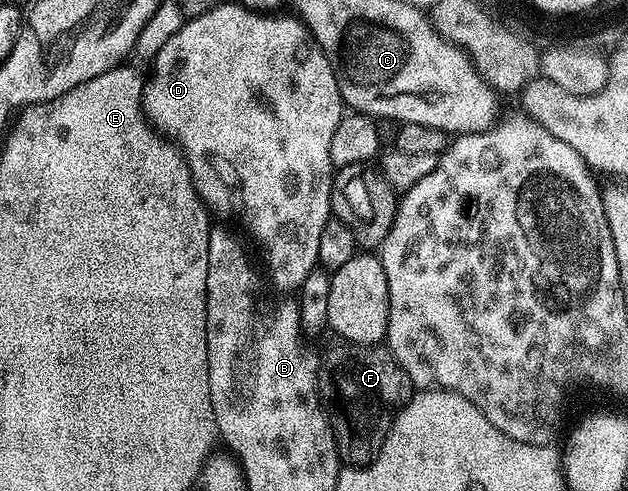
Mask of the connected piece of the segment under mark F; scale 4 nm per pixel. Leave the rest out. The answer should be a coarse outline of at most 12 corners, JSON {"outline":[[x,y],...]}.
{"outline":[[338,343],[318,396],[365,467],[416,390],[389,348]]}

